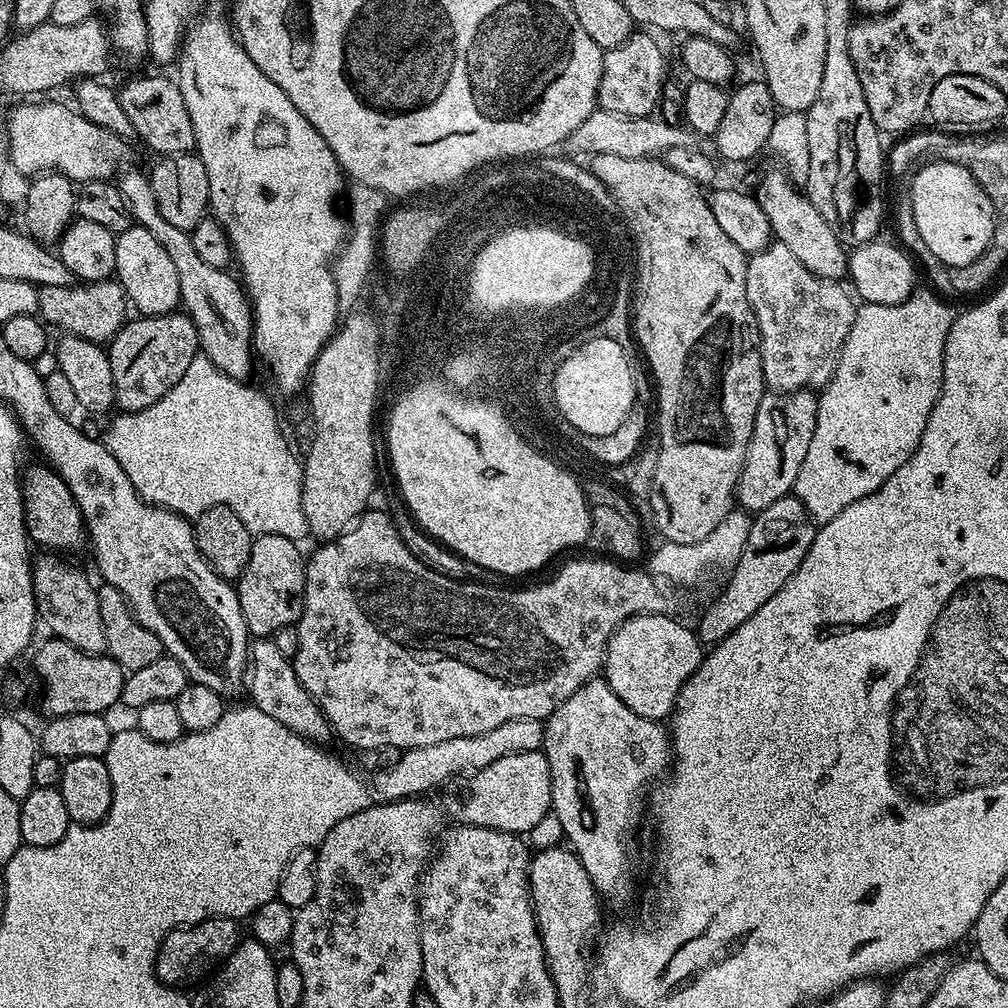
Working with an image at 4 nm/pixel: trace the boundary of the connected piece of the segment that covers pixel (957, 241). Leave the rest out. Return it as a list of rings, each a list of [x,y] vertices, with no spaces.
[[[941,162],[925,164],[911,177],[912,217],[918,226],[920,240],[930,246],[930,254],[942,261],[949,269],[961,268],[990,242],[996,225],[996,215],[992,213],[992,203],[982,186],[961,164]]]

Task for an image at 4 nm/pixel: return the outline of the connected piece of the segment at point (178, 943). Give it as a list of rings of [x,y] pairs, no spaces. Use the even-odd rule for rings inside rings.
[[[213,916],[200,924],[175,928],[166,934],[156,954],[156,979],[173,988],[183,989],[184,984],[192,984],[200,979],[203,981],[209,974],[215,973],[242,939],[242,933],[236,924],[239,923],[233,917]]]

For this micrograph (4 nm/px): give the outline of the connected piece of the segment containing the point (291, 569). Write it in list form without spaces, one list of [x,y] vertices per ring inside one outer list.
[[[266,534],[253,539],[250,562],[235,585],[242,606],[242,618],[253,637],[271,638],[278,630],[300,623],[306,582],[306,556],[300,553],[300,547],[297,541],[282,538],[278,534]]]

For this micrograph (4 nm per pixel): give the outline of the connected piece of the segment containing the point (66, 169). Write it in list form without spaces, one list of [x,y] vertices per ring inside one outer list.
[[[22,102],[8,118],[8,155],[11,169],[27,178],[58,171],[75,183],[113,179],[132,156],[131,145],[104,127],[90,122],[71,105]]]

